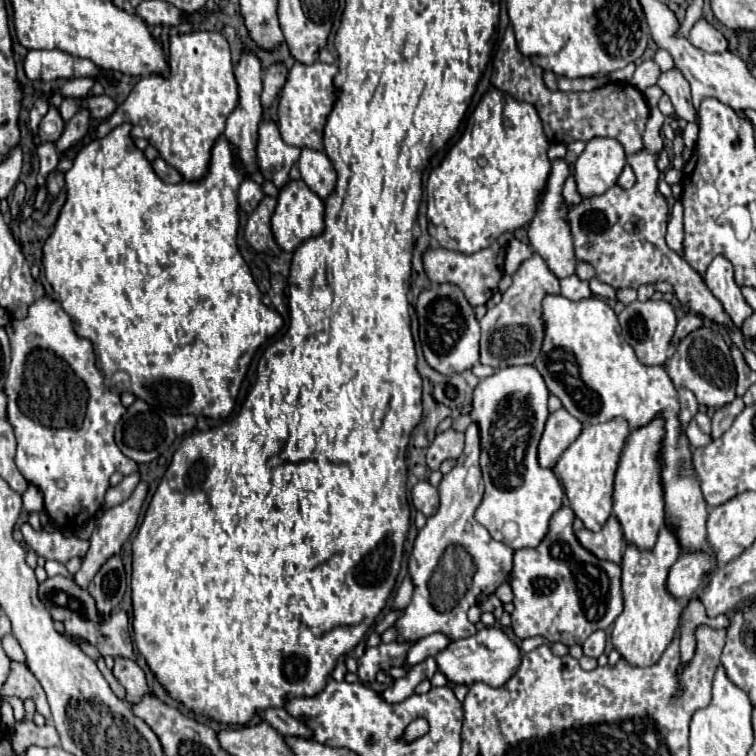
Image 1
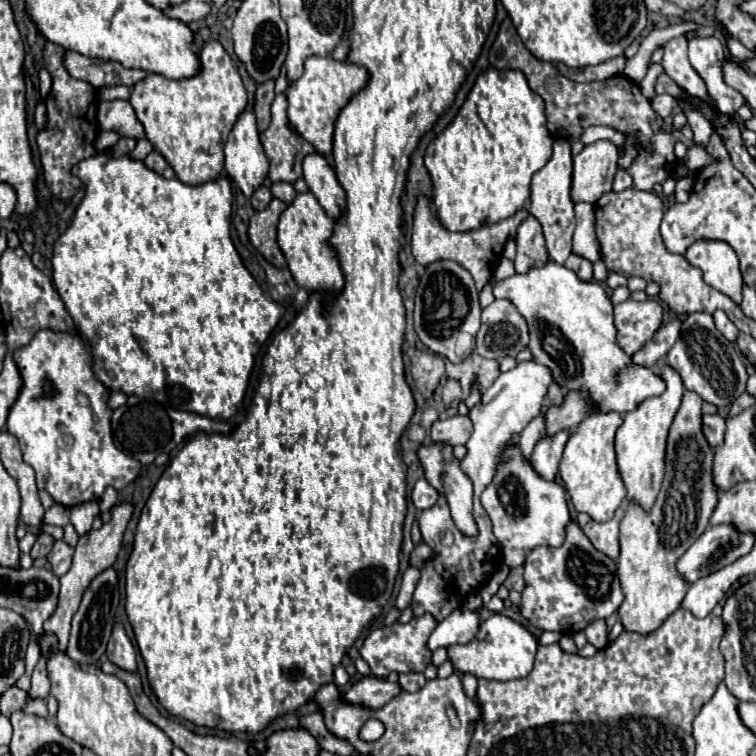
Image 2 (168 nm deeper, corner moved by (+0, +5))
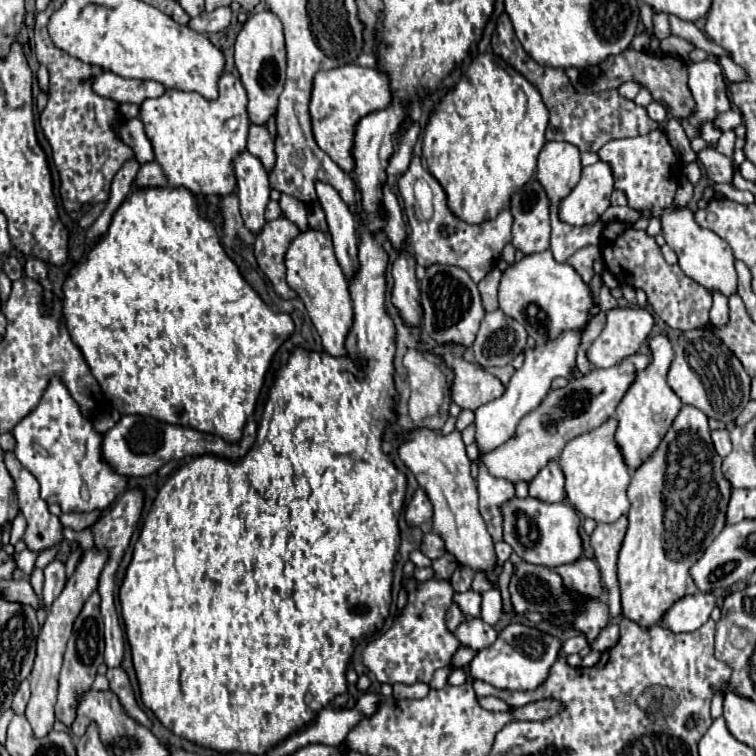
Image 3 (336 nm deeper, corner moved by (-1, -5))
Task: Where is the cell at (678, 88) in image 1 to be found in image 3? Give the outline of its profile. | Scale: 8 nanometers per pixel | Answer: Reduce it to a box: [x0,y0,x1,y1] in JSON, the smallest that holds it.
[697,146,733,182]

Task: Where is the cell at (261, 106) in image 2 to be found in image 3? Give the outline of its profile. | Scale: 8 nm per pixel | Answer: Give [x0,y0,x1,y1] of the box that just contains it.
[247,124,275,170]

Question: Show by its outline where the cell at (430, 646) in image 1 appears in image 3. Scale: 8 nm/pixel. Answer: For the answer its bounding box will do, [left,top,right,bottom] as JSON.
[453,618,497,652]

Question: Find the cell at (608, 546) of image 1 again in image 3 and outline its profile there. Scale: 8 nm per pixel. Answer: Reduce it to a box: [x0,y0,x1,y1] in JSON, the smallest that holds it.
[591,516,627,616]

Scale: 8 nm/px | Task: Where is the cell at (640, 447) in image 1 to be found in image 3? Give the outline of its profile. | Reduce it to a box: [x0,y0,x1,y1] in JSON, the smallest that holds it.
[615,334,683,472]

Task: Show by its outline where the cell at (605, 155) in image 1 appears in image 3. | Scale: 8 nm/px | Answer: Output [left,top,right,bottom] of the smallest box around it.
[559,162,613,226]

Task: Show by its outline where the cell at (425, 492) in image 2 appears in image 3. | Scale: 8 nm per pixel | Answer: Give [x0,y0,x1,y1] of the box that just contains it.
[405,488,433,526]

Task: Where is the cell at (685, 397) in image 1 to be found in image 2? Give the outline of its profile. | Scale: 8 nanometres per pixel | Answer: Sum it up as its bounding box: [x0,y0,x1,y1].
[616,392,718,634]

